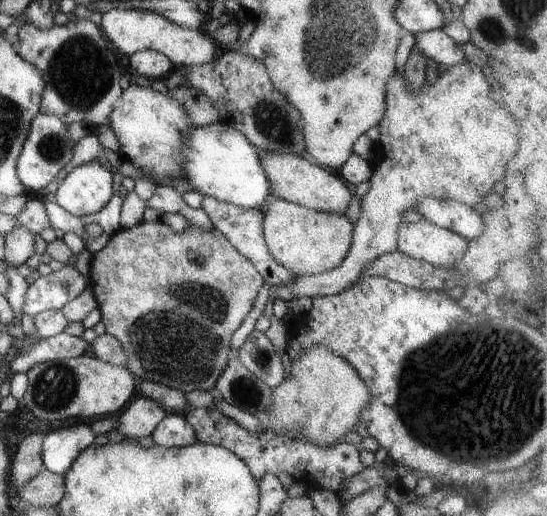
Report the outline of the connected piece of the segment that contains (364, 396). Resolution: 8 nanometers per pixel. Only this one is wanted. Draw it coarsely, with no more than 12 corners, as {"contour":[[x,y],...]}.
{"contour":[[324,346],[304,348],[256,415],[314,446],[350,434],[372,394]]}

